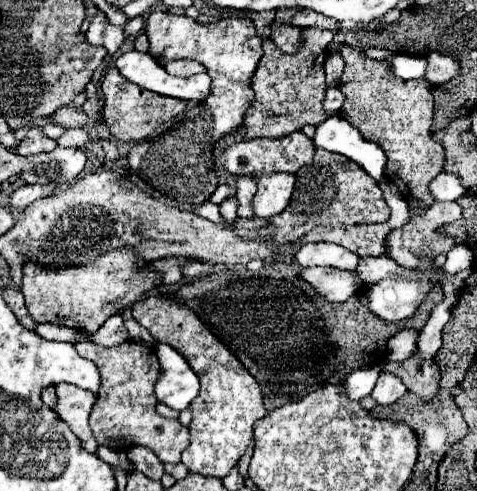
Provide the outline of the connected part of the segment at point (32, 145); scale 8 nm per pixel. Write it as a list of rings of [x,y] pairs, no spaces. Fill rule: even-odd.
[[[31,127],[27,137],[17,145],[17,153],[23,157],[29,157],[29,155],[37,155],[41,151],[53,151],[55,147],[57,147],[57,143],[53,139],[45,137],[39,127]]]

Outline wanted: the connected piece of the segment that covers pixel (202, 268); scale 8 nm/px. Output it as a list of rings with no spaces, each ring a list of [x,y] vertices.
[[[191,261],[183,267],[183,275],[185,277],[201,277],[201,275],[207,275],[211,271],[211,265],[209,263],[201,263],[201,261]]]

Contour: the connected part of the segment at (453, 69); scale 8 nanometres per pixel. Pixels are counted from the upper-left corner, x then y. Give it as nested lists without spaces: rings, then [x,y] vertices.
[[[429,53],[427,57],[427,73],[425,73],[425,81],[429,81],[431,85],[439,85],[449,81],[451,77],[455,77],[459,73],[459,63],[453,61],[447,55],[441,53]]]

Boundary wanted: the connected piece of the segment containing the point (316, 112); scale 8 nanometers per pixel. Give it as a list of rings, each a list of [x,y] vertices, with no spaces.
[[[308,28],[303,31],[303,45],[299,47],[297,53],[283,53],[275,47],[271,39],[263,41],[263,57],[259,61],[259,67],[253,75],[253,91],[255,91],[255,103],[249,107],[245,115],[245,139],[257,139],[257,137],[283,137],[293,131],[299,131],[303,125],[319,125],[327,119],[327,113],[323,113],[323,97],[327,91],[325,85],[325,73],[323,73],[323,63],[327,57],[327,47],[333,41],[333,35],[328,30]]]

